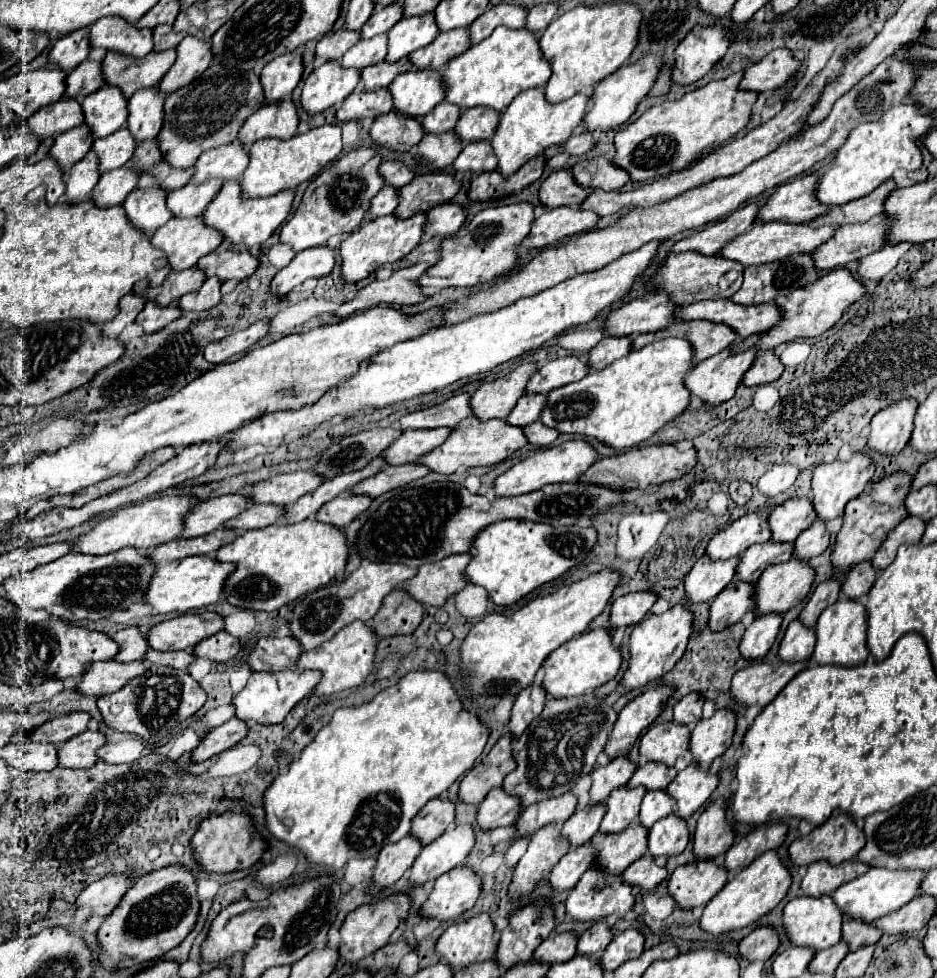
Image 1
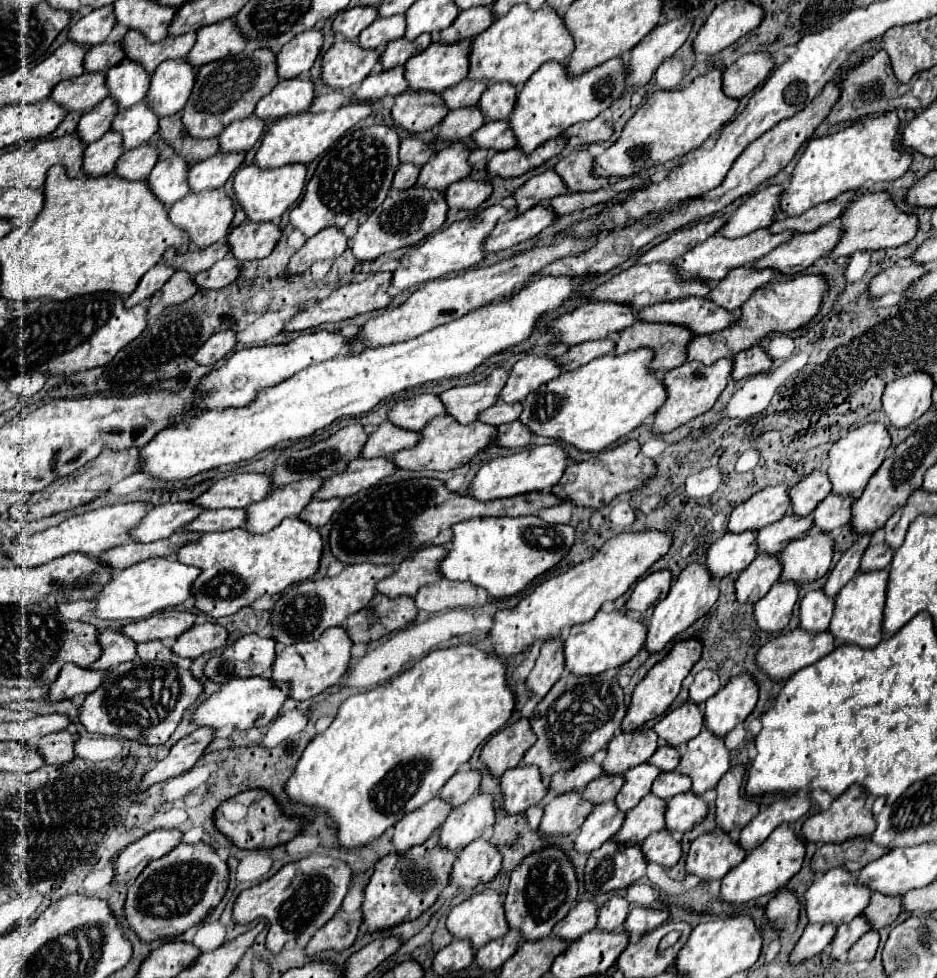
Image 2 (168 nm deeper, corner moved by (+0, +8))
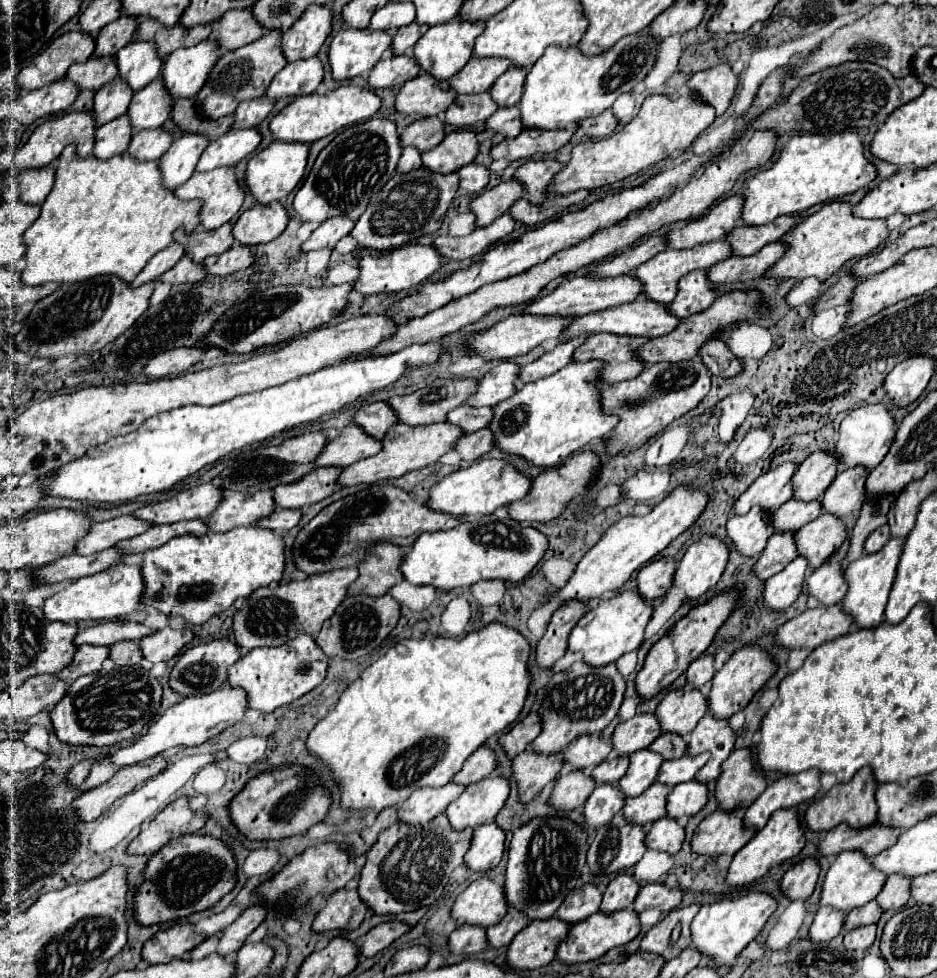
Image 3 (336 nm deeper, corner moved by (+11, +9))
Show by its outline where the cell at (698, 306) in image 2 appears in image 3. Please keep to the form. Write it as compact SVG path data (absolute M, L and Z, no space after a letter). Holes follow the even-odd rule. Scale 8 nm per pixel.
M637 297L633 303L627 305L619 305L613 309L605 309L605 311L595 311L583 317L573 317L573 321L569 323L569 327L565 329L565 333L569 337L577 337L585 331L593 331L593 333L617 333L617 335L643 335L643 337L661 337L671 333L673 329L677 329L677 325L681 323L679 317L673 317L673 313L669 313L669 309L665 309L665 305L649 301L647 297Z

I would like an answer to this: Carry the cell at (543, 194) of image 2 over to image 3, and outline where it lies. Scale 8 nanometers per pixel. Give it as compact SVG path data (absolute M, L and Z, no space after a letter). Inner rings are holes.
M513 179L503 181L493 189L487 189L485 193L479 193L471 201L471 211L477 217L477 227L487 227L489 223L493 223L497 217L509 211L513 201L521 199L523 195L525 189L521 189L521 185L517 185L517 181Z

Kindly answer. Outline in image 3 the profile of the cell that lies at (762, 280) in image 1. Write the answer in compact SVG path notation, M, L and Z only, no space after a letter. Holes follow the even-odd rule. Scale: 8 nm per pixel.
M691 271L679 281L679 293L669 305L671 313L685 319L705 311L719 297L719 291L707 279L707 271Z

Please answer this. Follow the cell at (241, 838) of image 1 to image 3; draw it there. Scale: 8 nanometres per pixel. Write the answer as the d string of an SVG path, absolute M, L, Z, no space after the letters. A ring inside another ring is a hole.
M285 767L253 777L229 803L229 817L247 839L269 841L303 835L309 827L325 819L329 805L331 797L325 793L321 783L315 783L315 779L299 767Z

